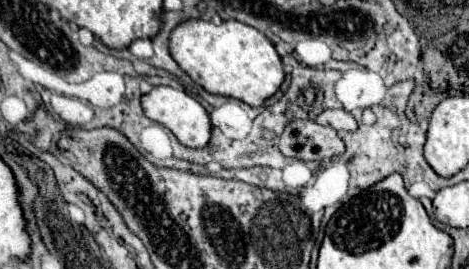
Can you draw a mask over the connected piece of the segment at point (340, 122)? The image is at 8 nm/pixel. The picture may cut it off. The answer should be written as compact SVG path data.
M325 109L317 119L319 125L331 125L337 131L355 131L357 129L357 121L351 113L347 113L345 109Z

